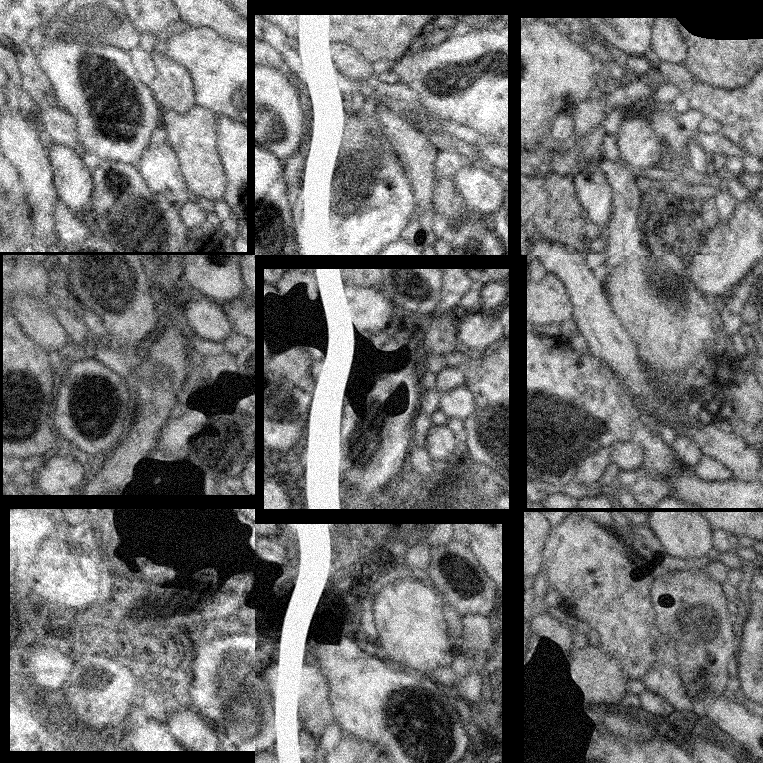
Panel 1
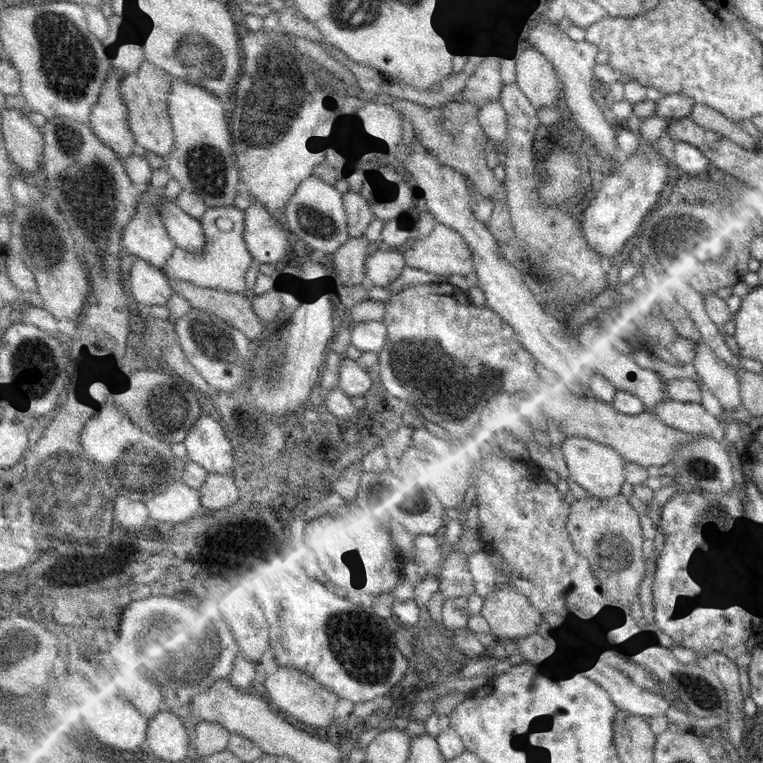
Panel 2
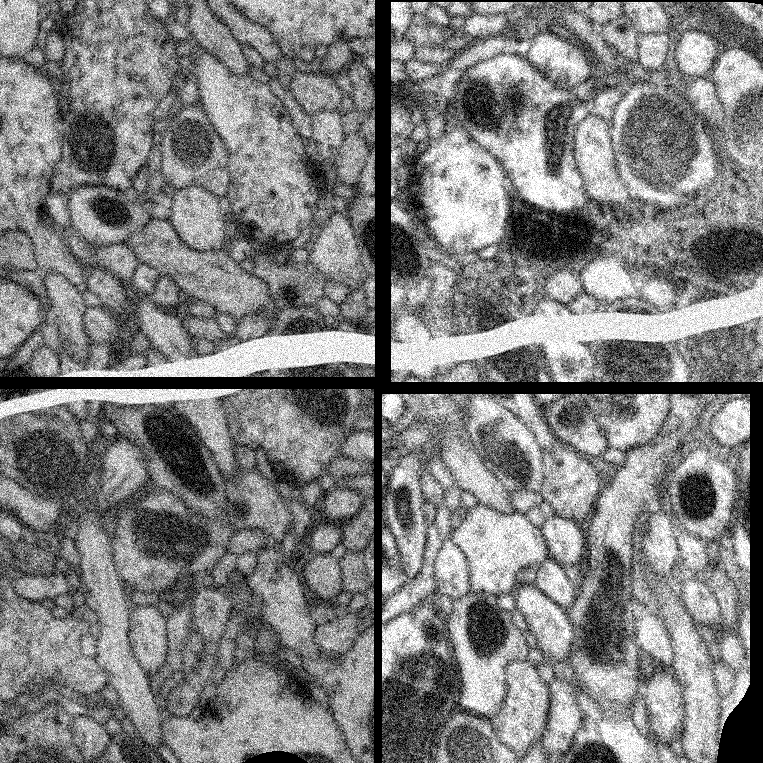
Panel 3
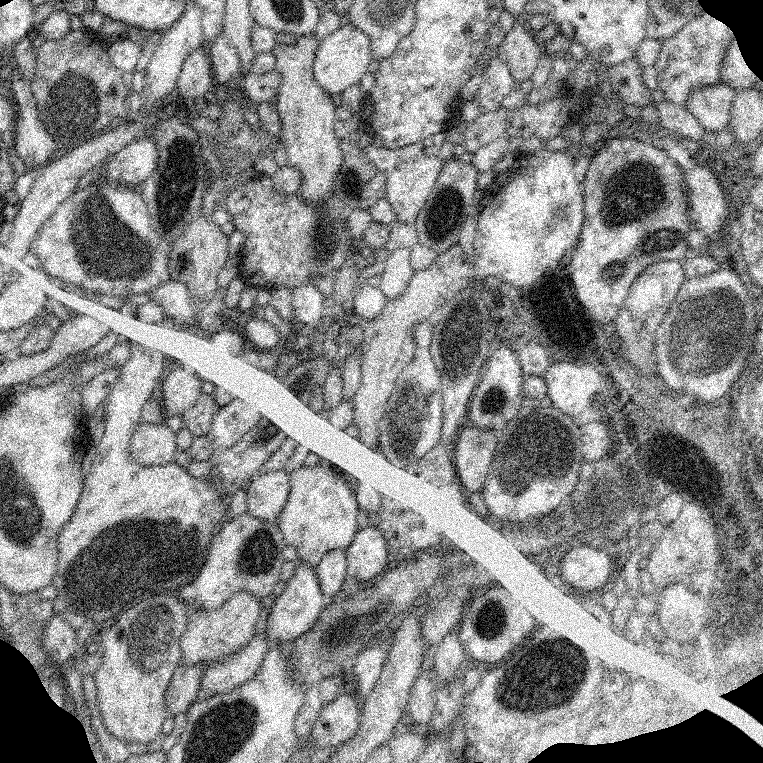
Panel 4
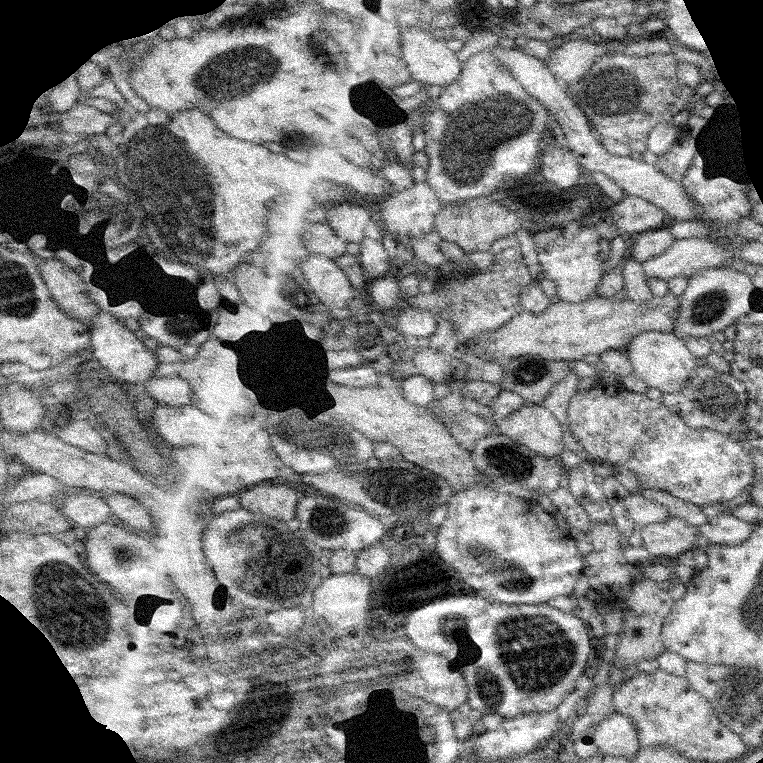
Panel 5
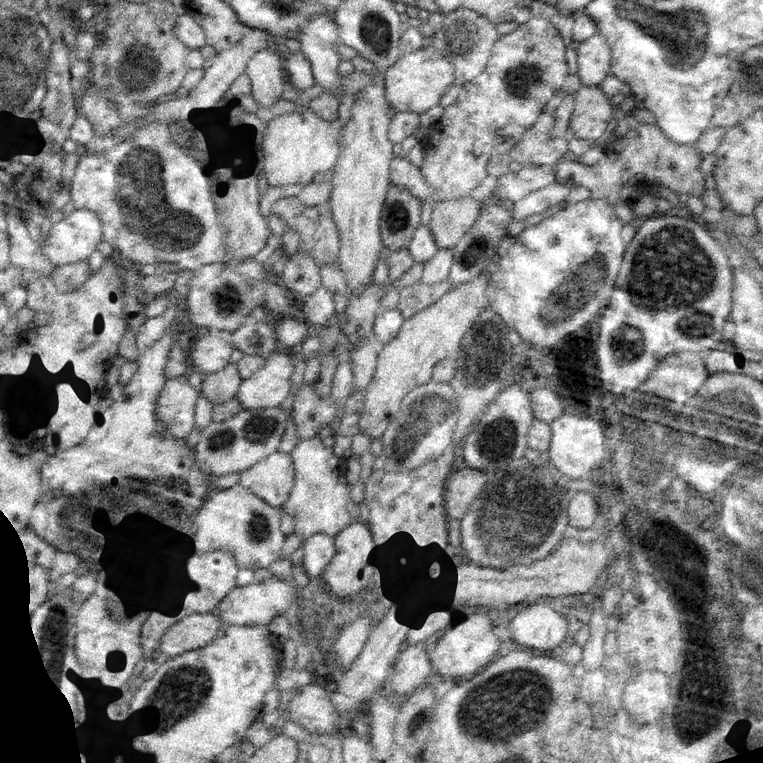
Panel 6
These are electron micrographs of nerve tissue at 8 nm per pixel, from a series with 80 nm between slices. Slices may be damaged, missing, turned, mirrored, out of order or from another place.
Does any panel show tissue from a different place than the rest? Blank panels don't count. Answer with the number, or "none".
none

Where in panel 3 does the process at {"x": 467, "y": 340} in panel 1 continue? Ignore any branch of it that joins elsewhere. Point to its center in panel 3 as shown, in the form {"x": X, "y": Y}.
{"x": 340, "y": 503}

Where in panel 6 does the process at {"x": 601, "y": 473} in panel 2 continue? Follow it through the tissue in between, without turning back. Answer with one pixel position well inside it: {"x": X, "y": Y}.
{"x": 417, "y": 81}

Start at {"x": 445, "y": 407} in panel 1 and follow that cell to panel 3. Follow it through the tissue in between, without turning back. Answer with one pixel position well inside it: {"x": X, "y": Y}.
{"x": 362, "y": 445}

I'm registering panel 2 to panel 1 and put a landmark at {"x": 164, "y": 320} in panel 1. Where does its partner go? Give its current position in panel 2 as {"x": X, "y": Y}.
{"x": 98, "y": 285}

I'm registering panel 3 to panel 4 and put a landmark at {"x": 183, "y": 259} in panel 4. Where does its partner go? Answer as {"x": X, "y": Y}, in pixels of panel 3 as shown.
{"x": 234, "y": 504}

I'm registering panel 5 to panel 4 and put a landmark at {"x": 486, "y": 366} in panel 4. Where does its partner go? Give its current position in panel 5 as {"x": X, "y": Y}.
{"x": 357, "y": 513}

